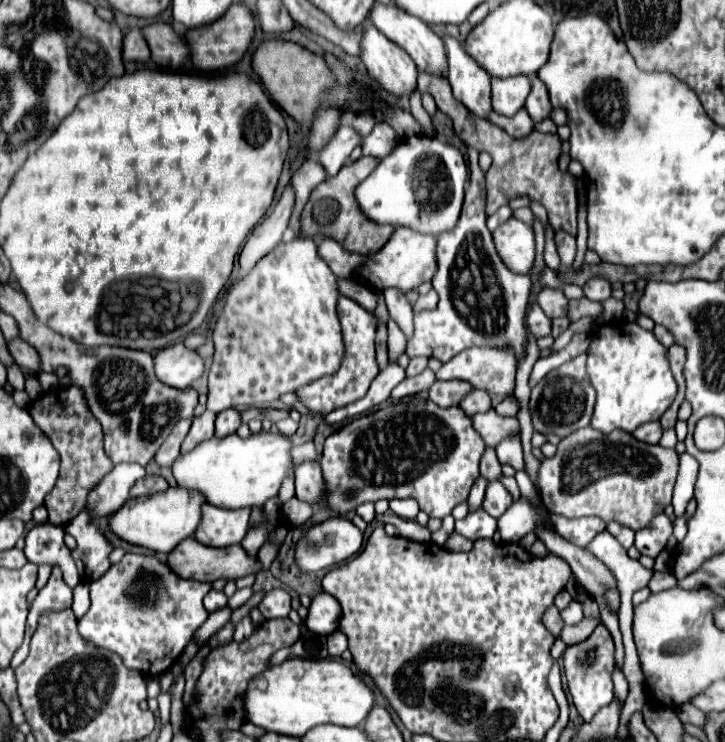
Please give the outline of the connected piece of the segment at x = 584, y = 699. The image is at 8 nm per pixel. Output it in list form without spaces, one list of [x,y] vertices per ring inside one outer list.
[[[604,625],[596,627],[596,631],[576,643],[566,647],[564,655],[564,673],[568,679],[568,689],[572,695],[572,701],[580,713],[580,717],[584,721],[590,721],[590,717],[594,717],[594,713],[606,705],[612,703],[614,699],[614,683],[612,683],[612,673],[614,673],[614,643],[612,643],[612,635],[608,635],[608,629]]]

